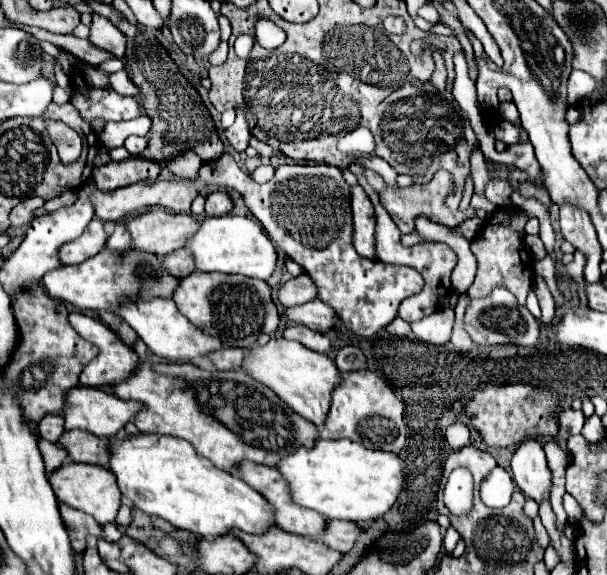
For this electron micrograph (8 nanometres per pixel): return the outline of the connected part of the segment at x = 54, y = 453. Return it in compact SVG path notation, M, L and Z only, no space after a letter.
M43 440L41 452L43 452L43 460L45 460L45 470L47 470L47 474L55 472L63 462L67 462L67 452L65 452L65 448L61 448L61 446L57 446L57 444L51 444L51 442L47 442L47 440Z

